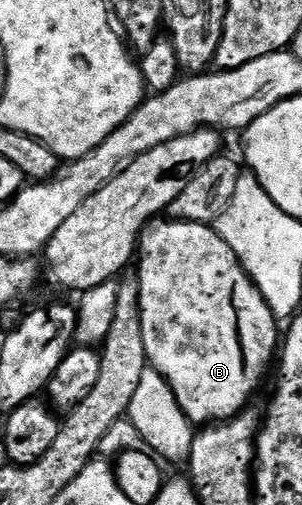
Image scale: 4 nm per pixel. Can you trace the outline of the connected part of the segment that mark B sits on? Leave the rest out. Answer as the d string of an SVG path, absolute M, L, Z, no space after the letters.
M156 218L143 230L137 249L137 275L141 286L141 330L145 334L145 354L150 367L161 374L163 382L173 390L173 398L177 398L177 406L187 415L187 419L195 426L210 426L216 422L230 420L232 416L243 411L252 403L251 395L259 388L267 367L272 367L281 344L281 324L275 319L273 310L269 310L267 299L257 290L257 286L249 278L249 274L241 266L237 254L229 250L229 242L221 238L214 227L209 224L194 224L184 220Z

